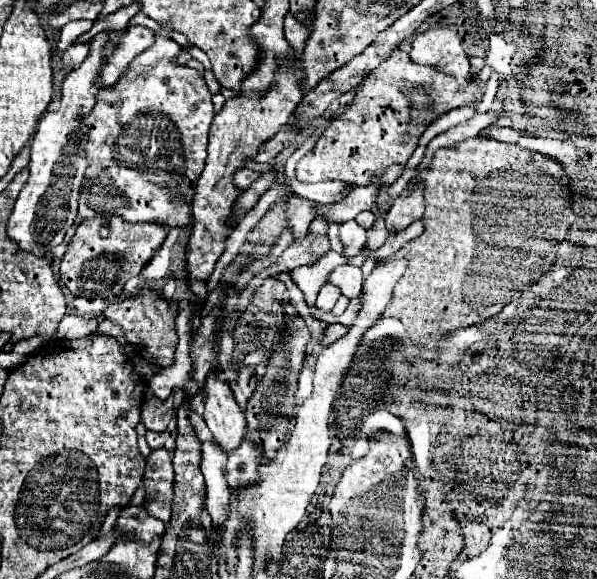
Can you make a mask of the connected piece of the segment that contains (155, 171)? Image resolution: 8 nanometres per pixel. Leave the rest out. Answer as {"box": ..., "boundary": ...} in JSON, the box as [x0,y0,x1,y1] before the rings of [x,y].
{"box":[80,24,214,238],"boundary":[[[162,24],[160,34],[152,48],[134,58],[128,72],[110,88],[102,88],[96,96],[92,112],[84,118],[88,130],[86,158],[88,168],[80,190],[80,216],[90,218],[92,212],[104,218],[102,238],[108,236],[108,220],[120,216],[126,222],[158,222],[162,226],[180,228],[192,222],[192,198],[196,192],[196,180],[204,170],[210,126],[214,120],[212,94],[198,70],[188,66],[172,66],[180,54],[180,46],[168,38],[170,26]]]}

